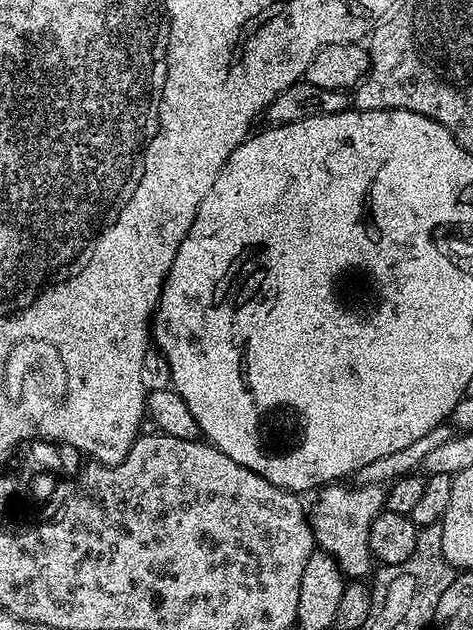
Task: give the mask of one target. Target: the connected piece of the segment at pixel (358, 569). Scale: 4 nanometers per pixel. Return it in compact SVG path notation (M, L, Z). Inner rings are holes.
M342 482L332 483L314 496L315 504L310 504L309 518L311 532L318 550L331 555L343 570L344 576L351 581L363 581L368 577L373 564L369 549L369 529L373 521L385 507L385 491L382 486L374 487L368 483L343 487Z

